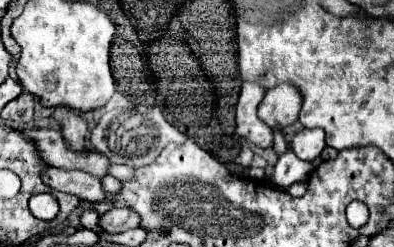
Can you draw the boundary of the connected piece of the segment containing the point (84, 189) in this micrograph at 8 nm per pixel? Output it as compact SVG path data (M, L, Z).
M47 167L43 171L43 179L45 179L45 185L49 185L51 189L71 193L71 195L91 201L91 203L101 203L101 201L109 199L101 181L97 181L93 175L89 175L85 171L65 171L65 169L57 169L57 167Z

